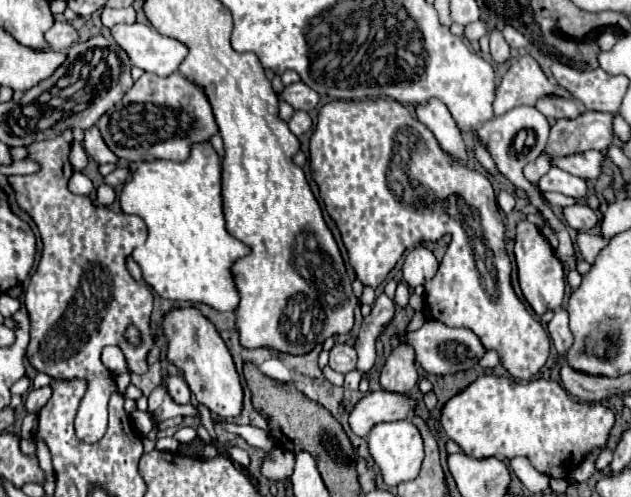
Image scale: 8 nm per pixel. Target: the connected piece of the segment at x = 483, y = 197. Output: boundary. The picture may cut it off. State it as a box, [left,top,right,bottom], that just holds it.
[310,99,550,381]

